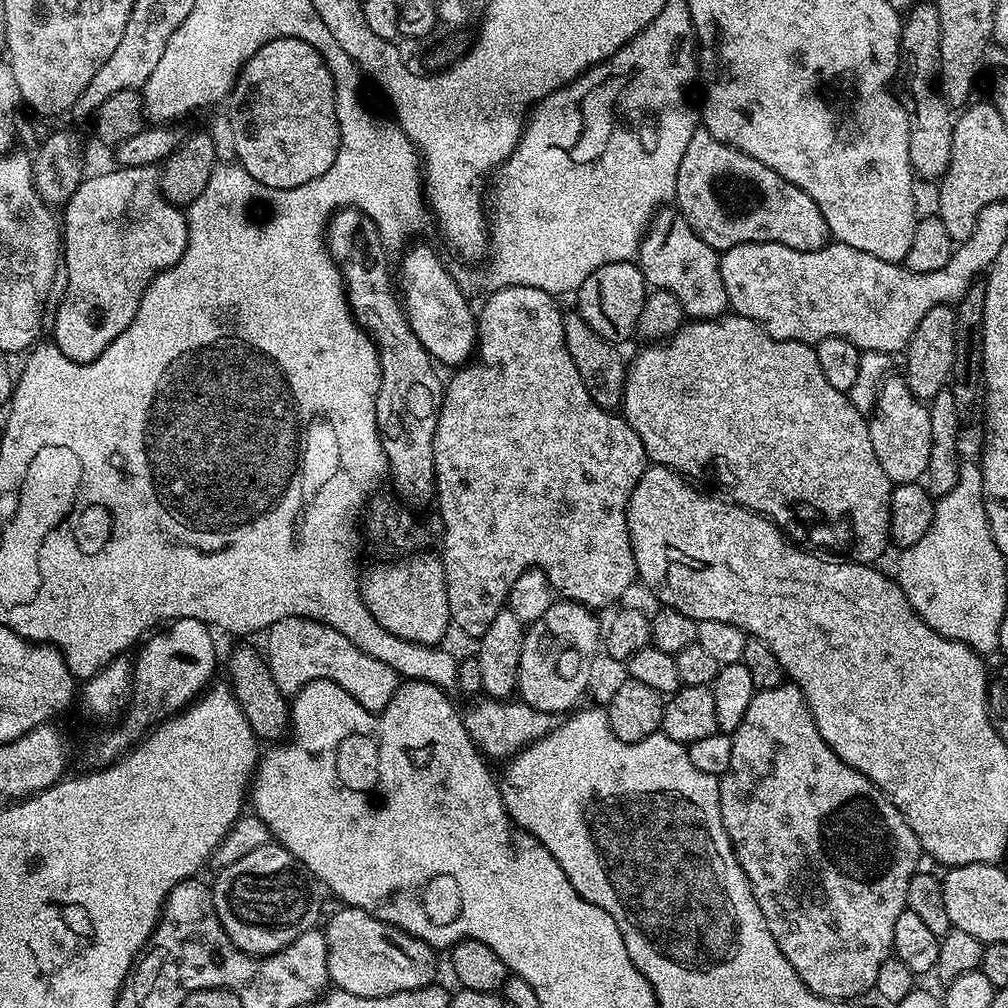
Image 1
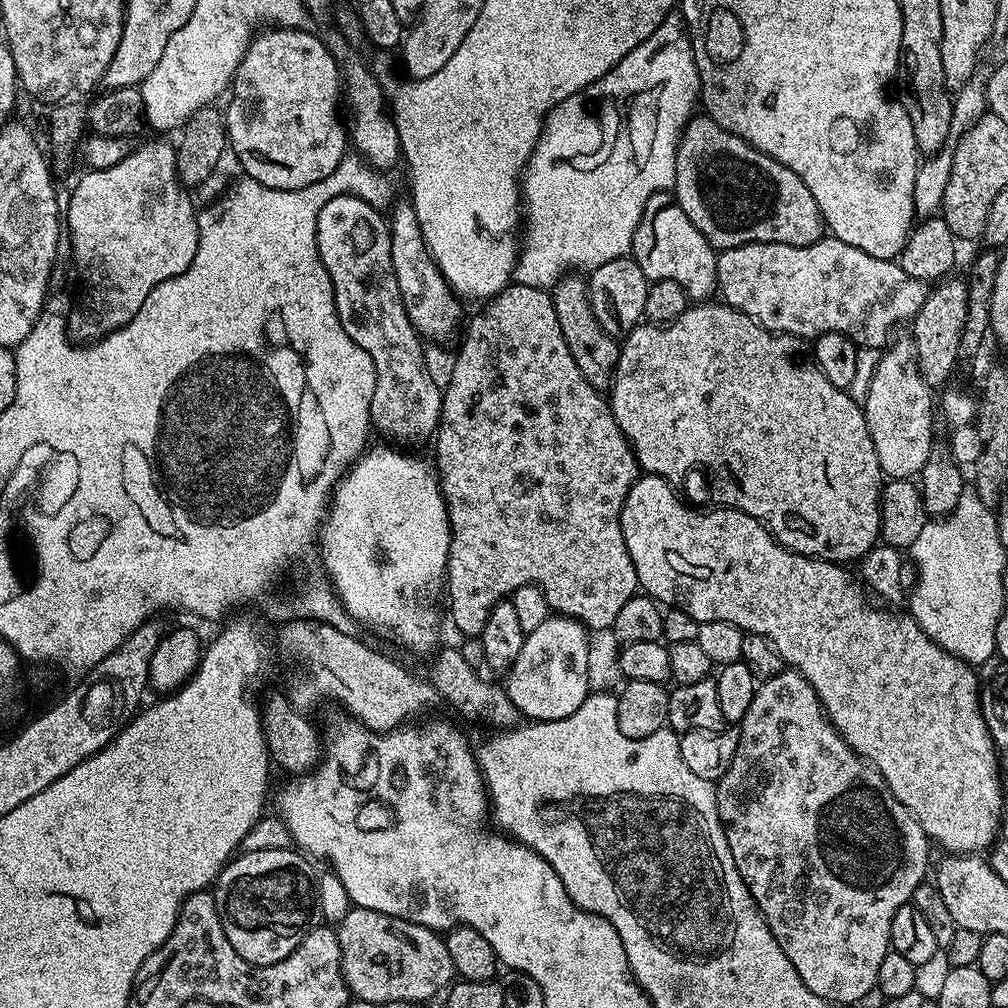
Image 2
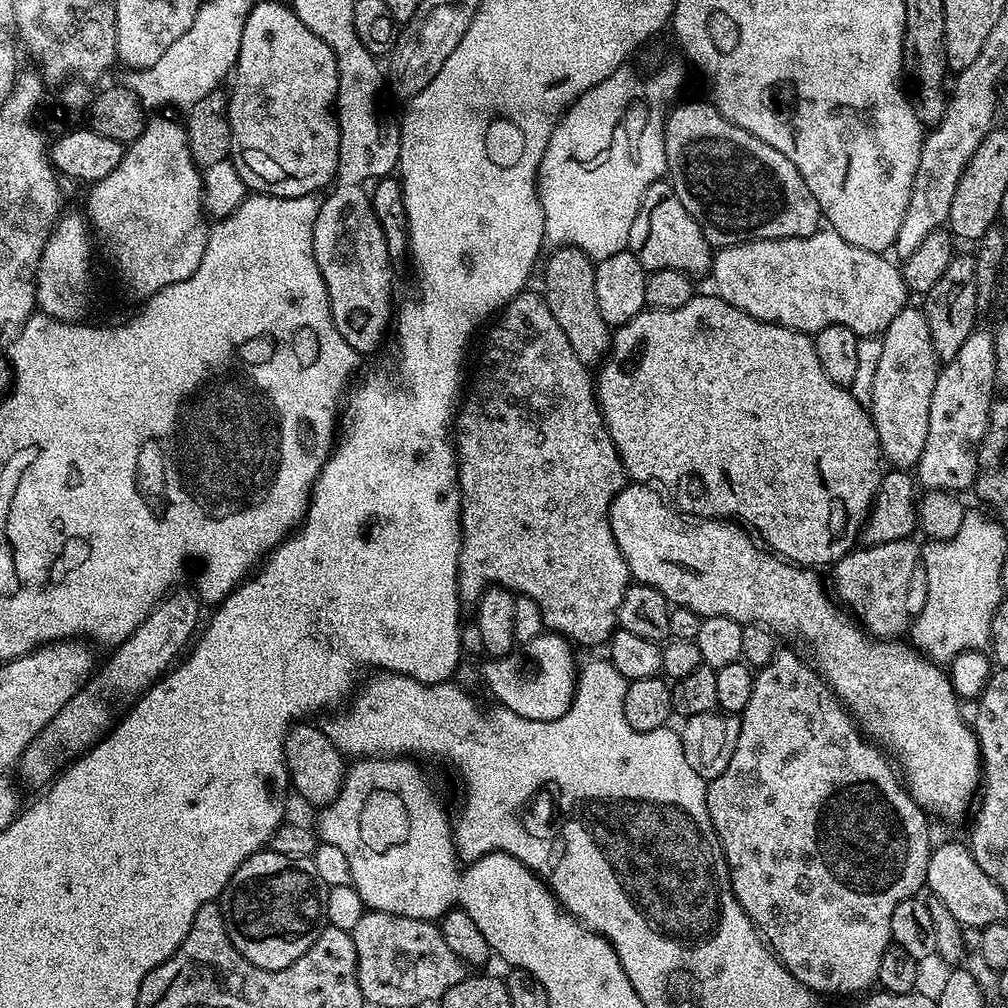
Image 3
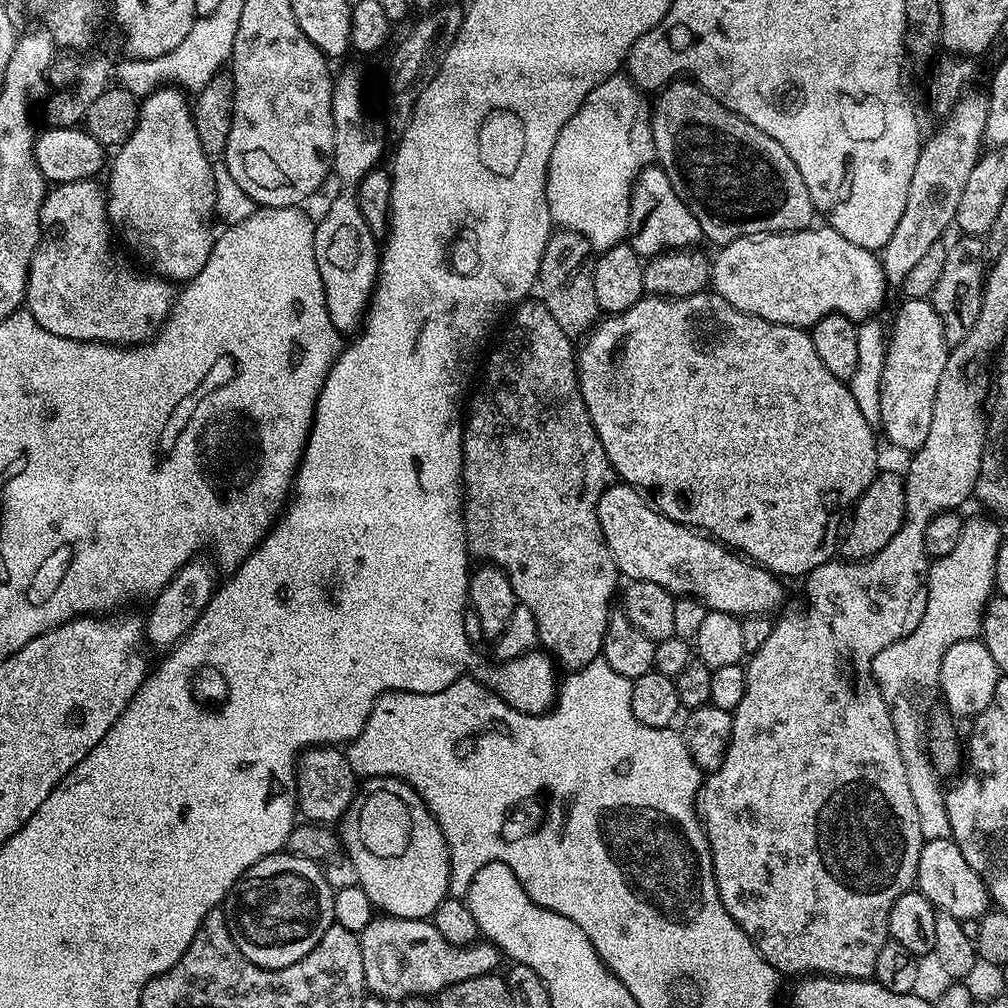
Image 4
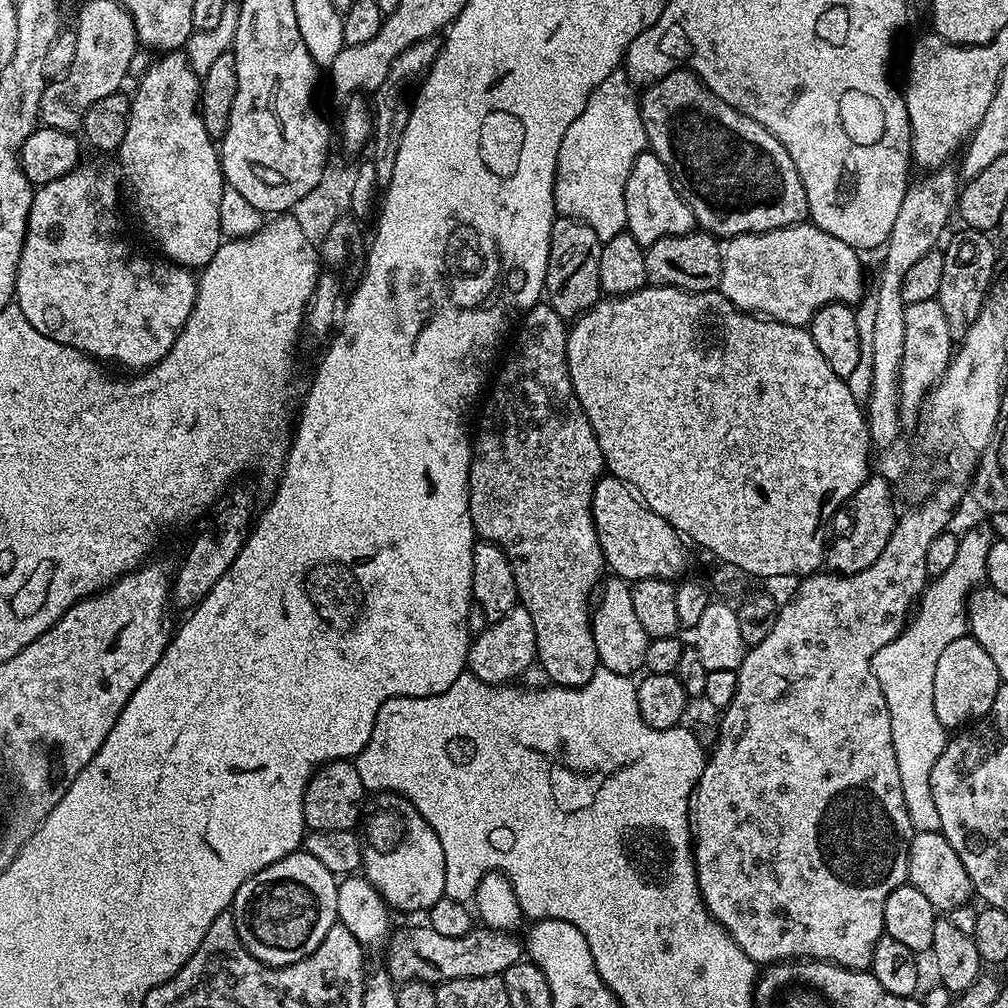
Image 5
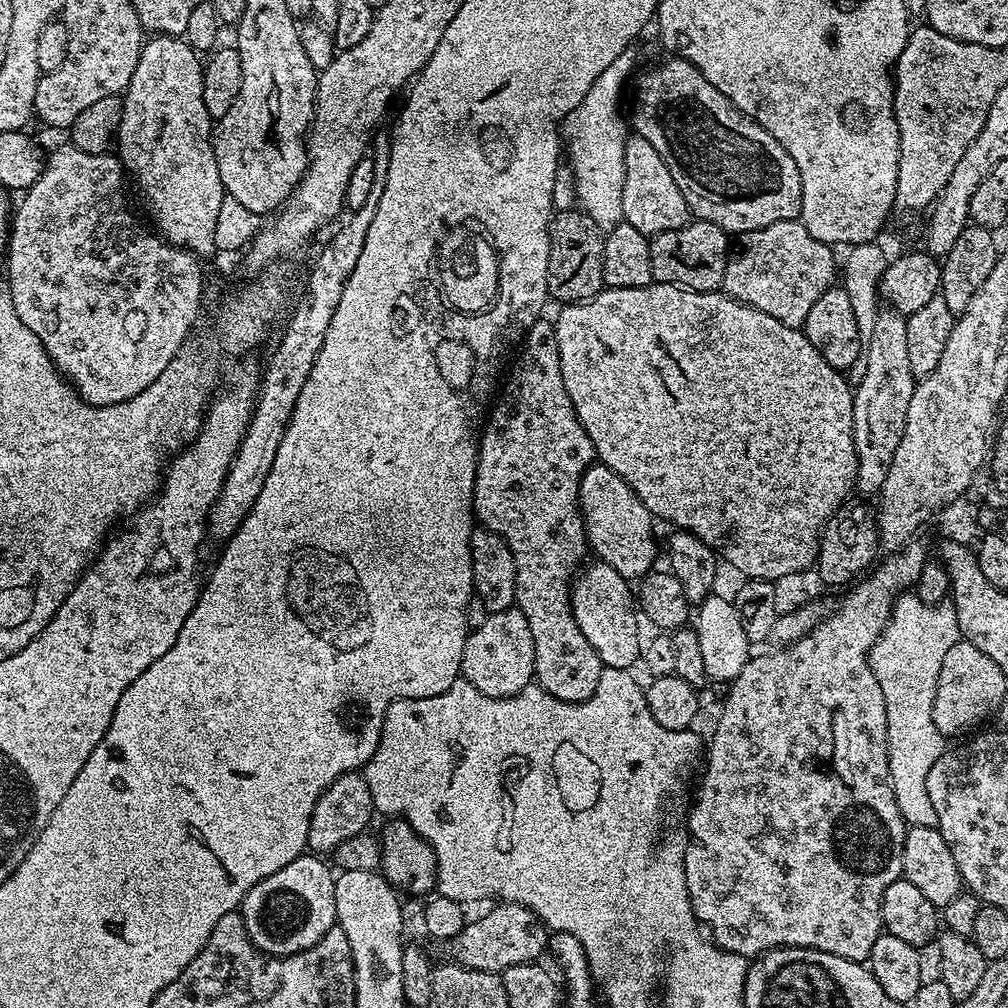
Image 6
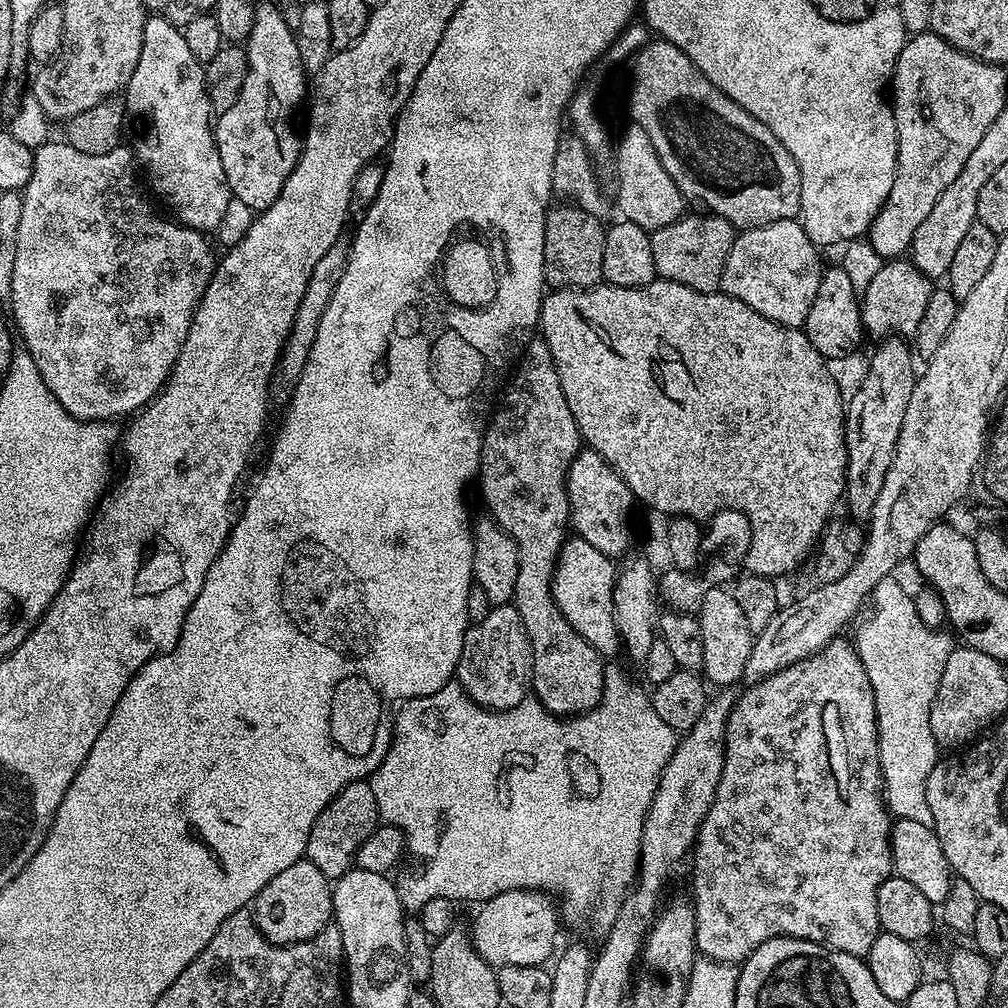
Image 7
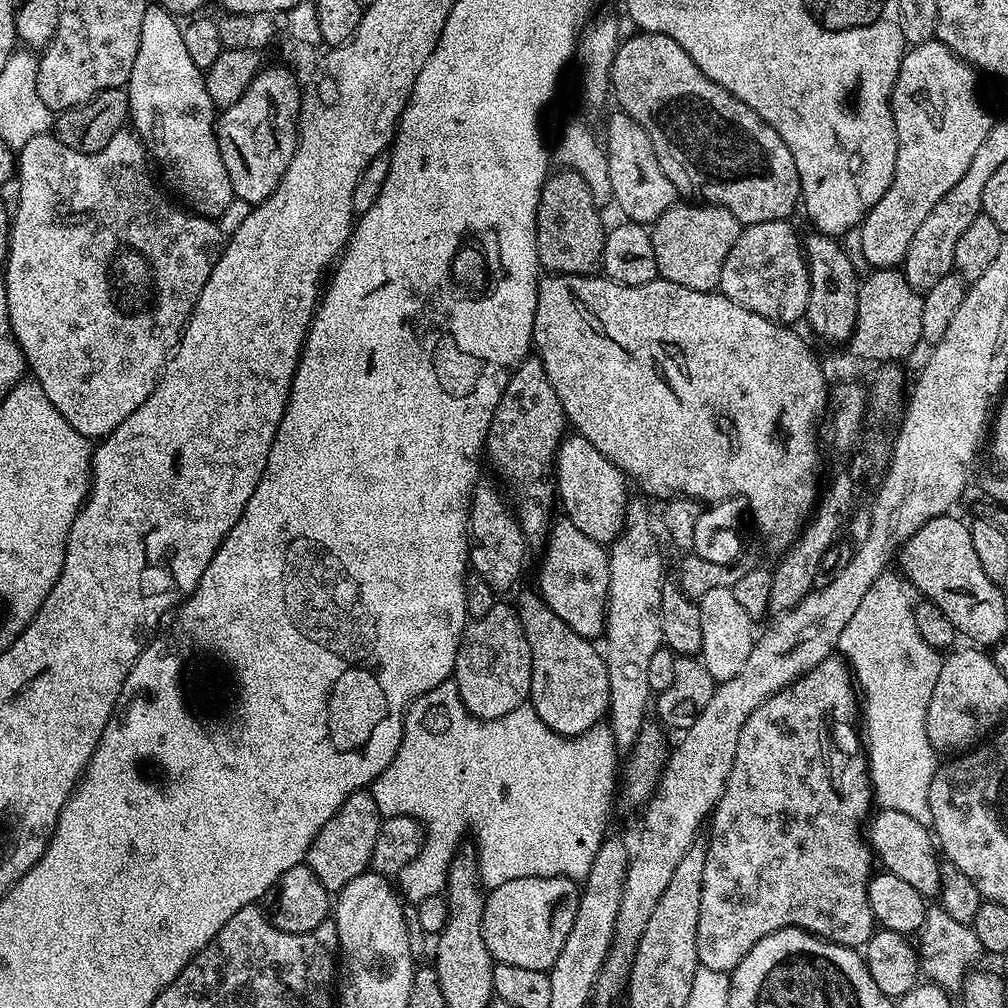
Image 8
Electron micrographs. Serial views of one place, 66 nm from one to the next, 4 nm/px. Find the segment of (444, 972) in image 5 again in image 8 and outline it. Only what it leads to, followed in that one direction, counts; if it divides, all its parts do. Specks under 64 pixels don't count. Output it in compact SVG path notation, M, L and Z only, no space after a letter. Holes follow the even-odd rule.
M571 876L514 878L514 882L502 882L502 886L491 889L484 897L482 942L486 942L493 961L547 972L558 962L566 934L574 926L581 891L581 885Z

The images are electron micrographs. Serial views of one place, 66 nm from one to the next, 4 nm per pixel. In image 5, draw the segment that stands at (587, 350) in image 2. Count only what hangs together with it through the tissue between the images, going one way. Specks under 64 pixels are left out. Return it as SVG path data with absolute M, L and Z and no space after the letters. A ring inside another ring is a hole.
M560 216L552 223L550 258L546 262L544 296L546 302L564 319L571 322L589 312L602 299L600 290L600 250L602 241L588 224Z

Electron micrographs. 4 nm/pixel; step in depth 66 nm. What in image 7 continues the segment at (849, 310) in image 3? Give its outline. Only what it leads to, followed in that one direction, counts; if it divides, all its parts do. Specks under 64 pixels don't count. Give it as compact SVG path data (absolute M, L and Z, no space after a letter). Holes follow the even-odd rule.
M799 219L774 222L761 228L745 228L737 235L726 258L720 288L723 295L733 296L738 302L750 306L750 310L762 314L762 318L770 318L787 328L803 329L824 273L820 252Z

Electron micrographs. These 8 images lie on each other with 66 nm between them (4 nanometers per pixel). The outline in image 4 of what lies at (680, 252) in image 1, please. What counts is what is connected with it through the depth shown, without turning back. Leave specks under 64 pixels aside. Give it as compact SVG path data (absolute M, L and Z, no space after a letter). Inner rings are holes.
M649 166L640 171L636 185L632 188L630 202L630 218L626 242L642 258L657 256L660 252L670 252L678 248L692 248L704 240L702 226L698 226L698 218L690 214L686 202L674 194L674 186L670 186L670 178L658 166Z

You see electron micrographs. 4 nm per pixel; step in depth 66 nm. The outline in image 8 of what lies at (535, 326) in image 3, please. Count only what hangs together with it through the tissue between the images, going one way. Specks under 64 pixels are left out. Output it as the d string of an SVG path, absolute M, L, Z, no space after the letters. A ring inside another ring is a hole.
M539 358L522 361L508 379L506 390L494 410L486 456L492 459L497 474L501 476L499 479L508 480L512 487L510 496L514 501L514 515L520 521L525 537L532 542L543 541L554 523L552 507L555 509L558 504L554 479L556 452L565 435L562 402L558 402L558 394L554 394L554 386L550 386L542 362ZM531 591L522 593L520 601L515 601L514 607L520 615L526 642L530 642L530 654L532 655L530 703L532 709L536 711L538 718L542 718L542 722L546 722L546 726L550 726L550 730L563 736L580 736L586 730L597 727L605 719L608 711L610 682L606 662L601 649L593 641L585 640L574 630L570 630L570 626L566 626L566 622L562 622L562 618L558 618L558 614L550 610L550 606L546 606L539 591Z

